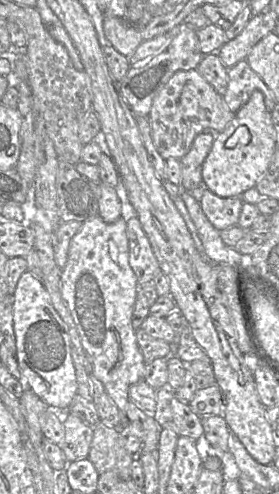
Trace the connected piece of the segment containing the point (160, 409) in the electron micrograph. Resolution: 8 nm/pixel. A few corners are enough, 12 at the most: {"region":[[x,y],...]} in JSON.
{"region":[[168,387],[156,391],[161,428],[199,441],[202,418]]}

